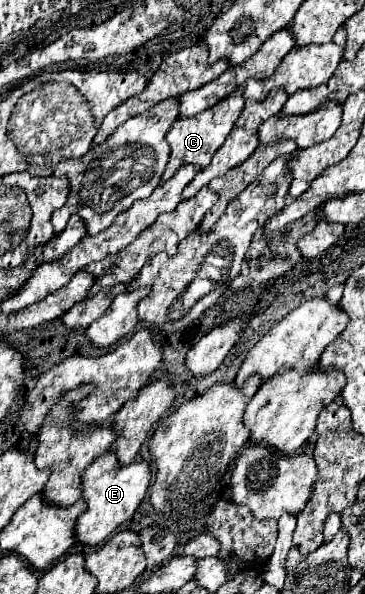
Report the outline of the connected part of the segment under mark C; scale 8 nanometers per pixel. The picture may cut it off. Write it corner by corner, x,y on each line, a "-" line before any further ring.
239,87
239,91
227,95
227,99
221,99
219,103
215,103
215,107
209,107
207,111
201,111
199,115
191,117
191,119
177,119
169,133
167,133
167,141
171,145
171,161
167,163
167,169
163,173
163,179
161,183
165,183
167,179
171,179
171,175
175,175
175,171
181,167
181,165
197,165
201,169
205,169
209,163
211,163
211,157
213,153
223,145
225,137
231,133
235,121
239,119
241,111
243,111
243,105
245,105
245,99
243,99
243,87

